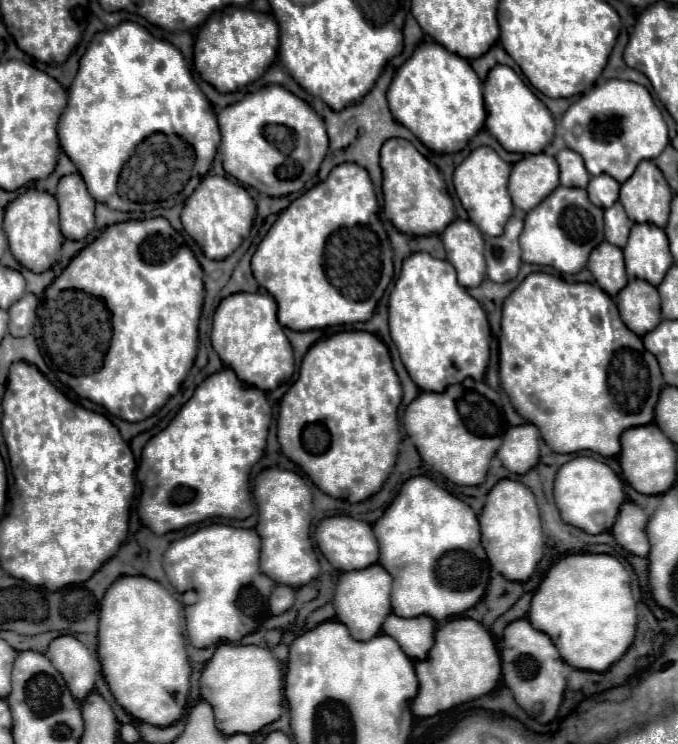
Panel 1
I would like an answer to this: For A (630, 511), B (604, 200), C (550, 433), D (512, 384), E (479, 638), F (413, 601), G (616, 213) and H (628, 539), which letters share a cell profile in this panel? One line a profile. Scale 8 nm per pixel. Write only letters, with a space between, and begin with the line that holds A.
A H
B
C D
E
F
G

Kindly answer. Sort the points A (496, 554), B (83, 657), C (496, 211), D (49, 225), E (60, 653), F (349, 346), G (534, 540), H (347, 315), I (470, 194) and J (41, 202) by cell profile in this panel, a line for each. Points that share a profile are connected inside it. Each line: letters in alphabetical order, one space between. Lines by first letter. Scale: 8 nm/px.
A G
B E
C I
D J
F
H

